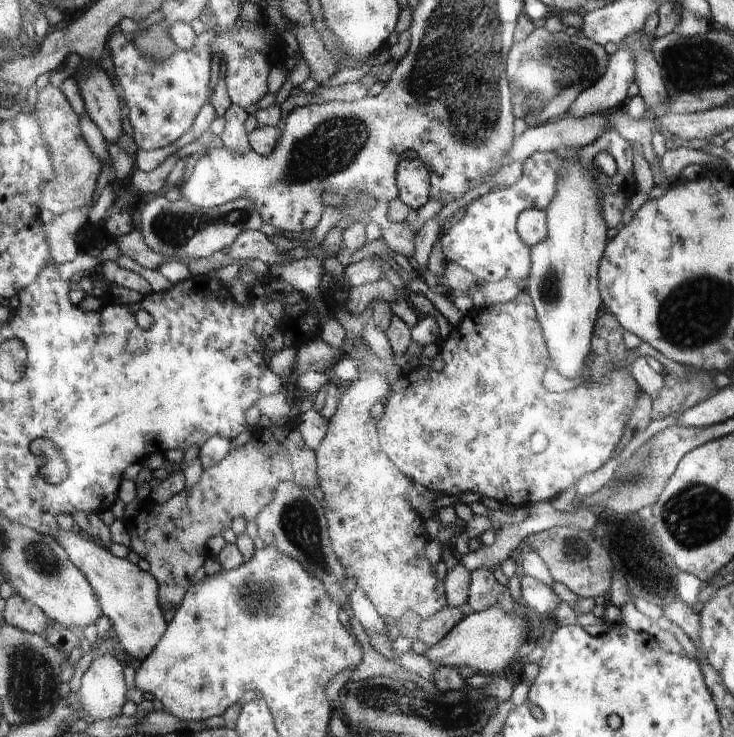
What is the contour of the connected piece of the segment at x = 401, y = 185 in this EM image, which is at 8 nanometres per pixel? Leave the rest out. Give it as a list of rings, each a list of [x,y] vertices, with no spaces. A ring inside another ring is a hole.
[[[419,158],[400,160],[396,168],[396,186],[400,200],[412,210],[419,209],[427,203],[430,192],[427,165]]]

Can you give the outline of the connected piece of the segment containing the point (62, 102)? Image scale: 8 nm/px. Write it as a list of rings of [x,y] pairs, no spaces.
[[[49,84],[39,92],[34,113],[36,120],[44,128],[44,136],[46,136],[52,162],[54,162],[54,176],[42,192],[43,208],[50,209],[56,215],[92,204],[98,192],[98,178],[104,170],[104,160],[92,150],[91,144],[88,144],[84,136],[81,116],[74,112],[70,100],[60,87]]]

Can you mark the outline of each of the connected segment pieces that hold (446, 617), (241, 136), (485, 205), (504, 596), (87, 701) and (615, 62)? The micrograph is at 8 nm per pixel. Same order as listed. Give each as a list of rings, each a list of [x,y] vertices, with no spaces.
[[[448,605],[448,608],[444,608],[438,615],[420,623],[418,639],[430,647],[436,646],[440,640],[444,640],[450,631],[458,626],[461,620],[462,612],[458,608]]]
[[[231,106],[226,110],[225,125],[221,134],[223,146],[234,150],[239,154],[244,154],[251,150],[244,122],[248,118],[247,109],[242,106]]]
[[[554,151],[535,152],[522,163],[522,176],[518,182],[492,188],[492,192],[469,203],[458,222],[439,236],[446,262],[460,264],[481,284],[510,278],[522,288],[531,274],[532,260],[531,248],[518,234],[519,216],[527,209],[545,211],[550,206],[556,195],[559,171],[560,160]]]
[[[486,568],[471,571],[469,597],[471,611],[483,611],[490,607],[504,608],[504,612],[514,611],[514,602],[508,588],[498,584],[492,572]]]
[[[106,653],[95,658],[83,674],[78,692],[88,716],[99,721],[122,714],[129,689],[124,665],[116,653]]]
[[[619,46],[612,54],[607,72],[594,86],[578,96],[567,114],[582,118],[588,114],[604,115],[623,108],[628,100],[628,86],[636,78],[636,58],[628,46]]]

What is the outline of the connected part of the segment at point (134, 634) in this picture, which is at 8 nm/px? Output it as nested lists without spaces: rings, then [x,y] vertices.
[[[73,530],[67,531],[72,532],[66,532],[68,538],[66,538],[64,546],[68,548],[68,554],[70,554],[72,560],[87,573],[88,580],[91,580],[92,586],[95,588],[96,594],[98,594],[102,612],[112,619],[112,633],[119,637],[121,648],[128,652],[130,658],[138,658],[142,662],[150,658],[164,635],[167,634],[169,627],[168,620],[164,615],[165,610],[162,608],[159,580],[151,571],[144,571],[139,565],[134,564],[132,560],[128,560],[127,557],[118,556],[111,548],[97,539],[83,536],[80,532],[76,533]]]

